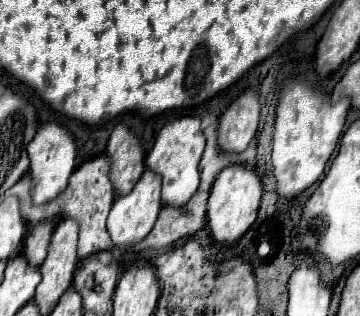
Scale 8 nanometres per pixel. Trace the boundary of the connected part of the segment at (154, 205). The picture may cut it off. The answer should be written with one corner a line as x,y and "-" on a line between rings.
147,168
143,172
143,176
139,178
139,182
133,186
133,190
129,194
117,196
111,206
111,212
107,218
107,232
113,240
113,244
123,248
123,246
129,246
129,244
143,240
151,232
161,206
163,206
161,204
161,178
151,168

